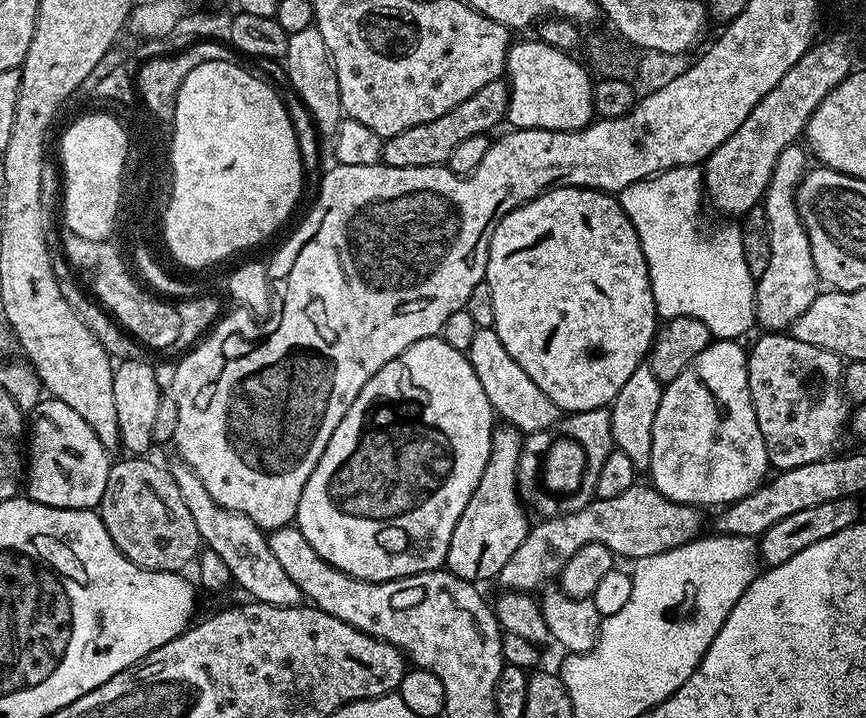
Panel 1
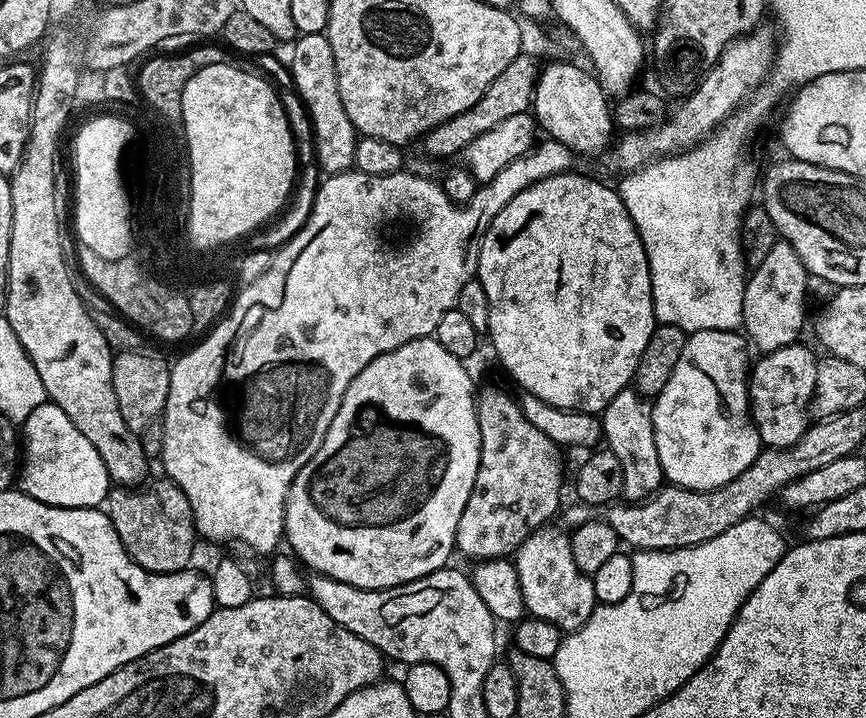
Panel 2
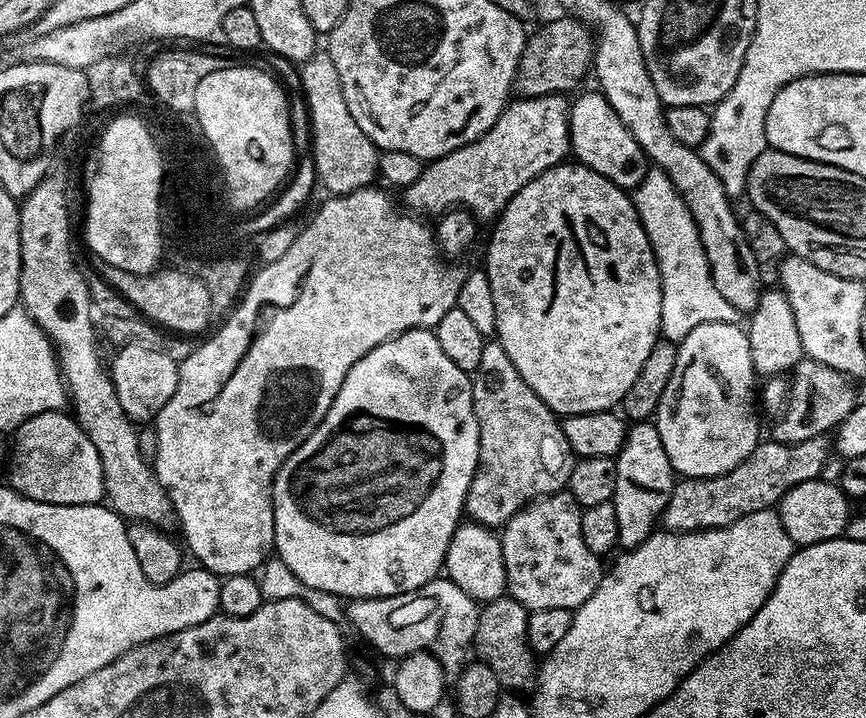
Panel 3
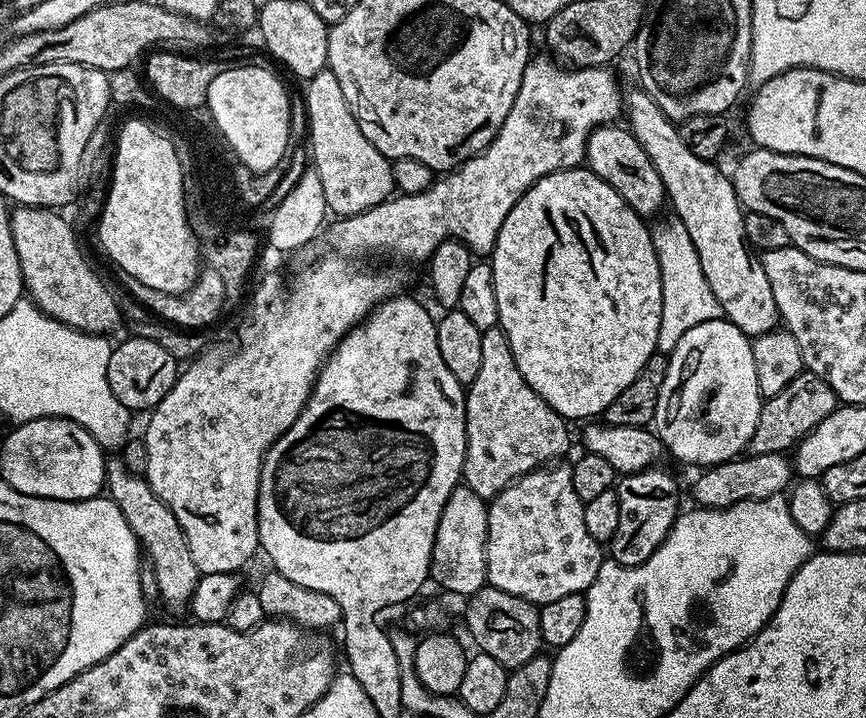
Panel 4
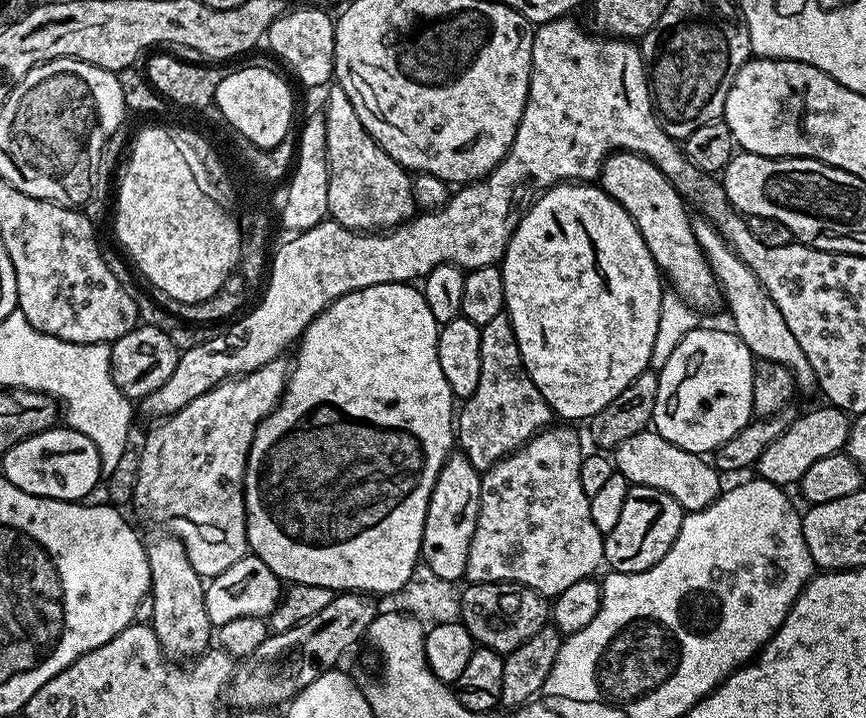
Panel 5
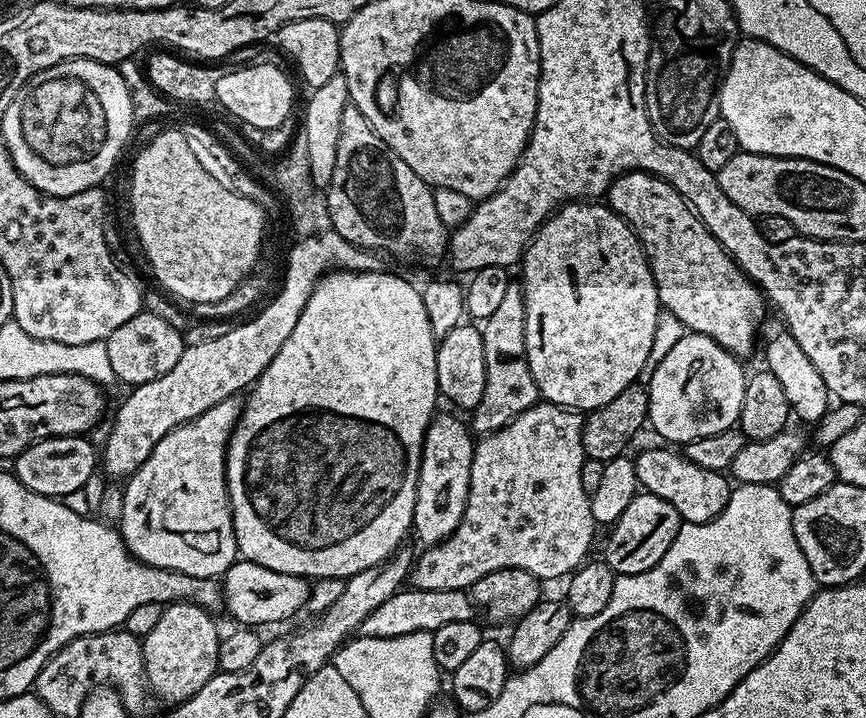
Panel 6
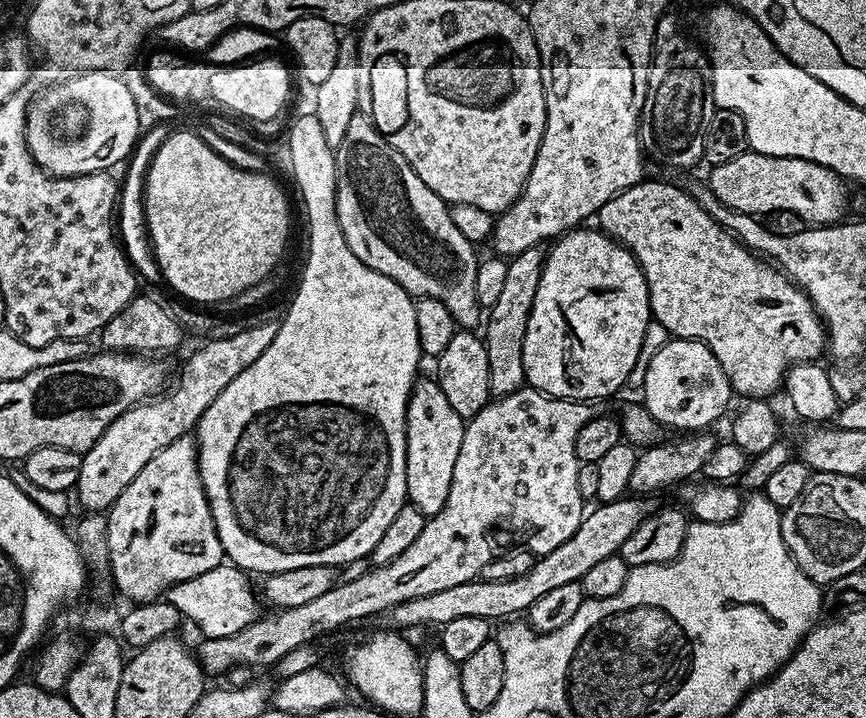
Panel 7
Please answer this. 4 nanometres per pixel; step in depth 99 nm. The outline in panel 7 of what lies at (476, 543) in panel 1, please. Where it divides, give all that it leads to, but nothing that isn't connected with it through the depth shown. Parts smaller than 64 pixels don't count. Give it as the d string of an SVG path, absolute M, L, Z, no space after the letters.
M543 247L522 250L522 254L511 257L498 302L494 302L494 306L487 309L482 339L486 346L486 358L490 358L490 390L493 397L509 396L525 387L522 346L526 342L526 326L530 322L534 294L538 294L538 282L544 273L545 259L546 252Z

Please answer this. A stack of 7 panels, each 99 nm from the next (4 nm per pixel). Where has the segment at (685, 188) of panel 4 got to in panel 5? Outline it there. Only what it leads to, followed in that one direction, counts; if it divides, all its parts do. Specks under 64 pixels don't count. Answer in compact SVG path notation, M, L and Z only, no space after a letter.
M696 218L692 220L694 238L698 246L704 251L704 257L708 260L710 270L716 275L716 282L720 285L720 295L723 307L728 307L728 312L732 315L731 327L742 342L751 350L756 360L769 360L778 362L786 366L792 372L792 377L796 380L797 389L801 393L813 391L816 388L816 375L806 362L806 354L802 354L802 346L798 346L798 341L794 339L794 334L790 334L790 326L786 326L786 318L782 318L782 310L774 306L774 298L766 294L762 282L754 278L754 270L738 258L738 254L722 238L722 234L709 220Z

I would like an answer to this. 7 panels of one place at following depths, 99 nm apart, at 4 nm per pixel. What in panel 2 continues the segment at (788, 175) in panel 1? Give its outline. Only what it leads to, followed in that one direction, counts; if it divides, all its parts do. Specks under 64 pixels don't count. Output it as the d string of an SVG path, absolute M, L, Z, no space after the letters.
M783 238L777 239L762 266L755 268L747 277L742 298L742 328L751 347L757 348L757 353L782 350L784 346L790 346L801 339L808 280L810 281L810 273L805 268L802 258L798 258L794 246L790 246Z

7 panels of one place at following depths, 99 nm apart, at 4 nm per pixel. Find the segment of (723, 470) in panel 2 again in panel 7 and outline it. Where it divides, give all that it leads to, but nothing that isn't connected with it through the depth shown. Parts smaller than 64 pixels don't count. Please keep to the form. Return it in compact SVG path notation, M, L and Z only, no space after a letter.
M669 339L654 359L650 362L650 370L646 370L646 382L642 389L642 403L648 413L665 429L686 428L682 430L704 430L712 424L728 408L728 403L734 400L732 383L726 378L718 358L700 340Z

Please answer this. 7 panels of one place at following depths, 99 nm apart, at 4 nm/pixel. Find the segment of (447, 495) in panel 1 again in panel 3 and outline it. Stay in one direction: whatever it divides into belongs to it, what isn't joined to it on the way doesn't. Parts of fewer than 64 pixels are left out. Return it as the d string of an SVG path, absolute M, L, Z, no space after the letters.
M411 328L406 330L401 336L392 336L386 342L382 342L378 346L374 346L374 350L370 350L370 354L366 354L362 358L358 358L358 362L354 362L354 366L350 366L350 370L346 374L346 378L342 382L342 386L338 390L338 394L332 400L332 405L322 418L322 422L318 422L318 426L309 432L308 437L293 450L292 453L285 458L282 466L278 470L278 474L272 483L272 509L274 510L274 552L280 557L282 562L286 564L294 572L294 574L306 584L315 588L315 590L329 591L343 598L345 601L369 600L370 598L382 598L383 596L397 596L398 594L406 594L418 590L422 586L426 586L431 580L437 579L441 575L444 566L444 555L450 546L450 538L454 534L456 525L461 523L462 513L464 512L464 499L468 493L470 482L476 473L478 466L478 422L474 418L474 406L472 405L472 377L469 373L458 370L458 366L454 366L454 362L450 362L450 358L446 358L446 354L442 350L442 346L438 346L438 338L435 331L431 328Z

